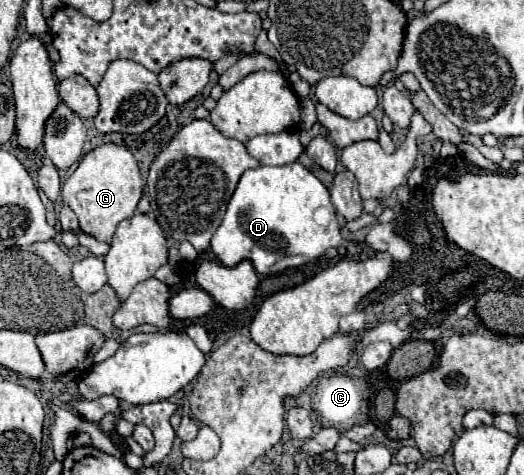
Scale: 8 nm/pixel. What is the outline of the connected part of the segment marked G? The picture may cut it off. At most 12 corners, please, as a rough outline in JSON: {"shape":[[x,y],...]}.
{"shape":[[118,144],[90,150],[62,186],[82,232],[110,244],[144,178]]}

